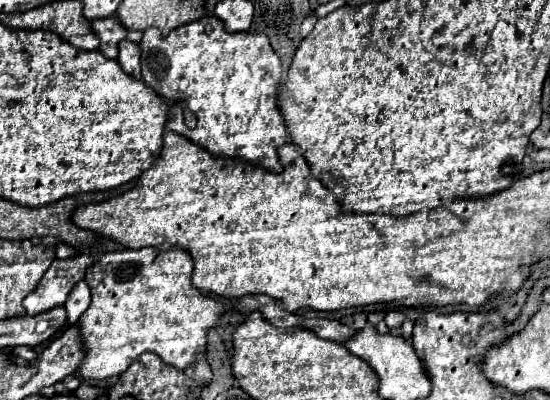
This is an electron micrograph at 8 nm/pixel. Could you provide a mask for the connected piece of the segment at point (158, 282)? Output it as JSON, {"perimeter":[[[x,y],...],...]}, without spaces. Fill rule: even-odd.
{"perimeter":[[[151,247],[139,251],[127,249],[105,253],[101,259],[97,259],[85,273],[85,283],[91,287],[91,305],[77,321],[77,327],[81,327],[81,345],[85,347],[85,359],[81,361],[77,375],[95,381],[107,381],[115,375],[121,375],[129,367],[129,363],[145,351],[157,353],[163,363],[169,363],[177,369],[185,369],[187,365],[191,365],[195,361],[195,353],[205,351],[207,331],[215,327],[223,313],[221,303],[209,299],[191,285],[191,271],[193,259],[179,247],[169,251],[157,251]]]}

